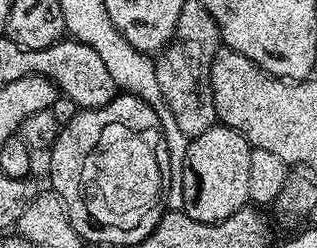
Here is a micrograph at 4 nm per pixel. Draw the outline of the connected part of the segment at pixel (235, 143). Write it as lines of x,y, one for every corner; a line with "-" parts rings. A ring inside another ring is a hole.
220,122
211,130
203,130
203,134
192,137
187,146
186,158
183,159
183,211
195,222
217,224
223,218
231,218
240,208
250,203
247,190
247,174
251,170
251,154
253,148
235,130

